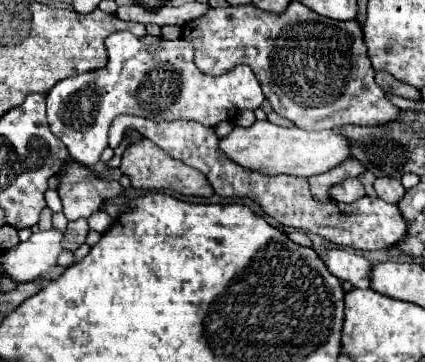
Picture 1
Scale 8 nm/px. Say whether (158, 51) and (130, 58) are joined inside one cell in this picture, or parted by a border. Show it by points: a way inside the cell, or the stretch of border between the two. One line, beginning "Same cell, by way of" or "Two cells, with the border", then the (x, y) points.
Same cell, by way of (145, 67)

